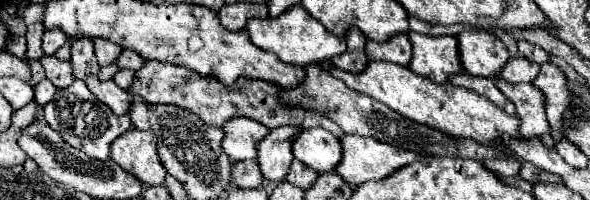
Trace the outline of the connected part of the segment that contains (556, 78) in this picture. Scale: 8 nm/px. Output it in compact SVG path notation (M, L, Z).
M546 62L540 66L540 72L534 80L534 86L544 94L546 98L546 116L550 120L550 128L554 128L552 138L558 144L558 140L562 140L560 134L560 122L566 108L570 106L570 92L566 90L566 74L552 62Z

